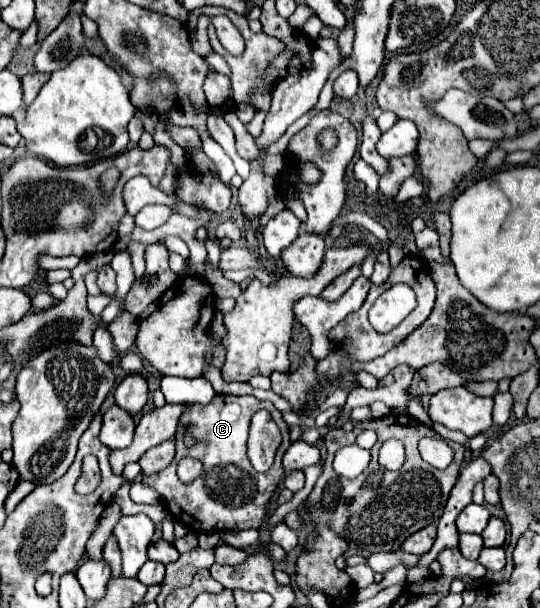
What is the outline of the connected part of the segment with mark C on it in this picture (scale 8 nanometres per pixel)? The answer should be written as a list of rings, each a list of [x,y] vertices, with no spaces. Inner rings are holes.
[[[215,395],[207,405],[199,405],[199,403],[189,405],[181,415],[175,433],[177,455],[173,459],[173,465],[169,465],[169,469],[161,473],[143,477],[143,483],[153,487],[165,499],[165,505],[171,511],[171,515],[181,523],[185,523],[189,529],[209,533],[209,531],[225,531],[225,529],[261,527],[267,515],[267,507],[285,477],[285,471],[281,467],[281,457],[291,445],[291,441],[289,441],[287,423],[279,419],[281,413],[273,407],[273,417],[277,423],[281,423],[283,443],[275,455],[273,467],[267,473],[257,473],[247,459],[247,419],[253,417],[253,413],[259,409],[267,409],[267,403],[255,399],[253,395],[233,397],[231,401],[227,401],[225,395]],[[187,427],[199,441],[191,449],[185,447],[183,443],[183,433]],[[183,457],[193,457],[203,463],[203,473],[189,485],[183,485],[177,477],[177,461],[181,461]]]

